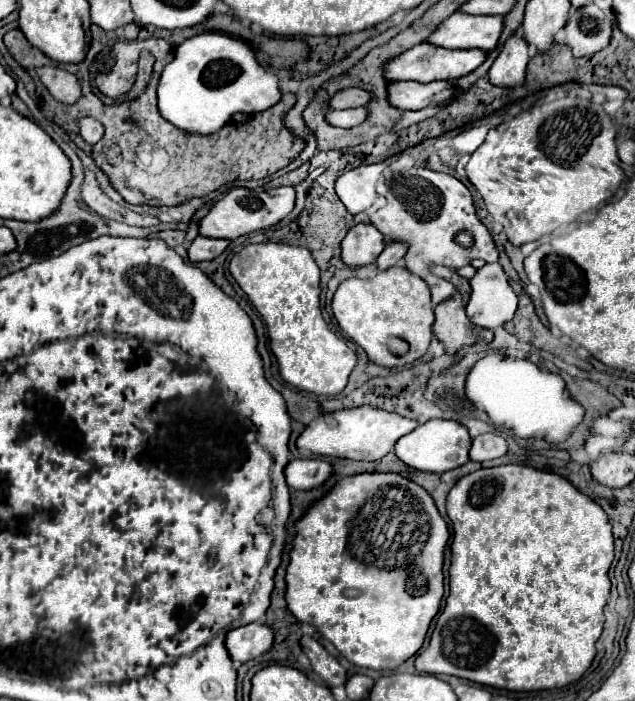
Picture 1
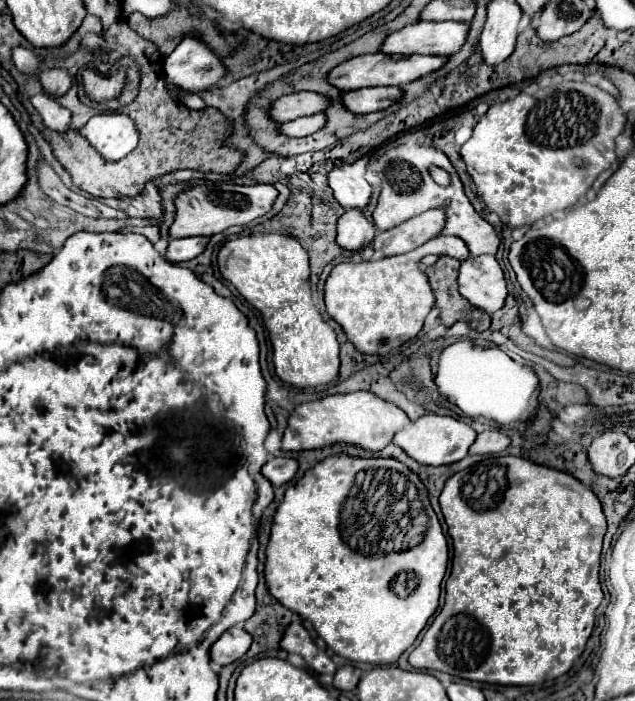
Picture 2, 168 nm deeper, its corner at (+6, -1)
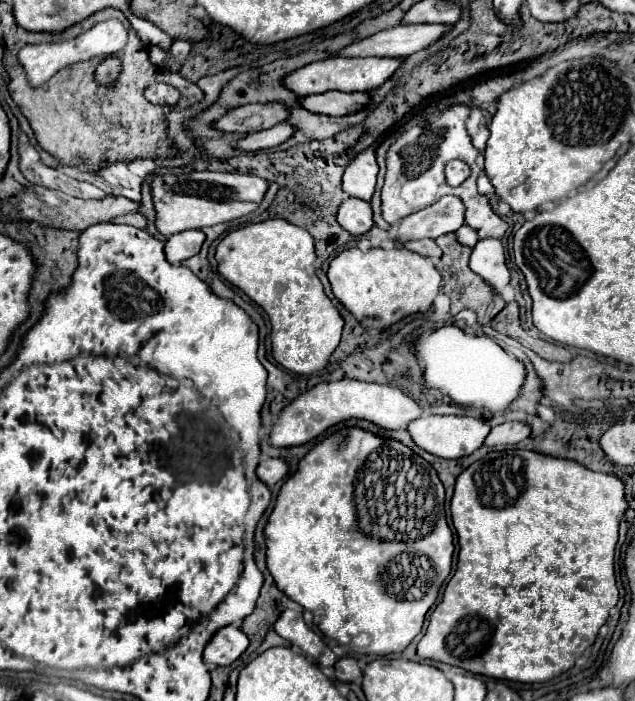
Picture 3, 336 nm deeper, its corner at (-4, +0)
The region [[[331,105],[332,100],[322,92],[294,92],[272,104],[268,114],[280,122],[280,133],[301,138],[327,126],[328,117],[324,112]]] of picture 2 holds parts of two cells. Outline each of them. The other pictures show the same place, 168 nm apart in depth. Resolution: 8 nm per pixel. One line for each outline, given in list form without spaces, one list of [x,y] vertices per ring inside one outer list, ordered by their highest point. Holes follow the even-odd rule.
[[[294,92],[284,95],[272,104],[268,114],[282,124],[299,117],[325,112],[331,105],[332,100],[322,92]]]
[[[324,112],[316,113],[316,115],[299,117],[280,124],[279,132],[284,133],[285,136],[301,138],[323,129],[323,127],[327,126],[327,122],[328,117]]]

